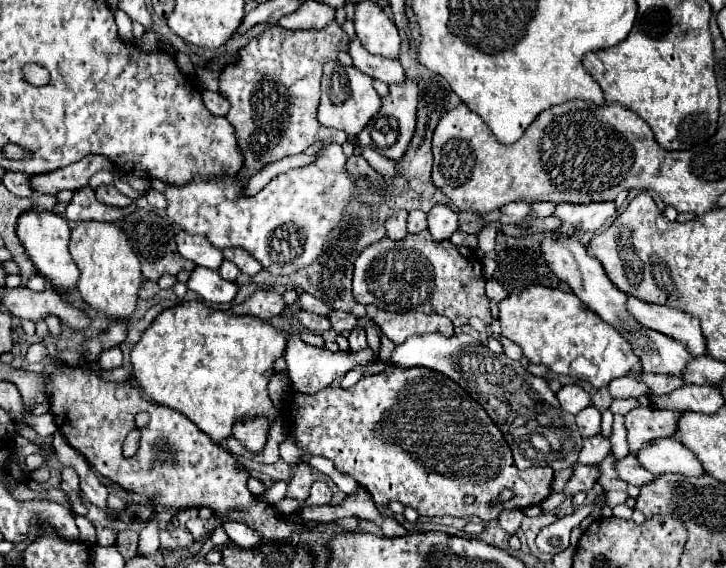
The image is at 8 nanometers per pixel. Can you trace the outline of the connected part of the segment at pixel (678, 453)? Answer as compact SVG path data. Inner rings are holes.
M657 439L647 443L639 453L637 453L639 463L655 473L681 473L685 477L701 477L705 475L701 461L695 457L693 451L689 451L681 441L677 439Z

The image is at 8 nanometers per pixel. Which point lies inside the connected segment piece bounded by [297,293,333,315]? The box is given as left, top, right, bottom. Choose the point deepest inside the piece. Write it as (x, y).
(307, 302)

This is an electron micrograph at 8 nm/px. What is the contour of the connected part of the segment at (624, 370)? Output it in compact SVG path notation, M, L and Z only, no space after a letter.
M533 285L499 303L499 321L501 335L517 343L529 363L589 381L593 387L605 387L611 379L629 375L639 363L631 345L597 313L583 307L575 293Z

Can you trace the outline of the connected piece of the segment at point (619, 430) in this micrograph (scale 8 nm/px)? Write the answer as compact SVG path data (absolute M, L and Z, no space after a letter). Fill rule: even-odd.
M615 415L615 421L613 421L613 431L611 431L611 445L612 454L615 459L621 459L625 455L629 455L629 447L626 440L626 428L623 425L623 417L621 415Z

